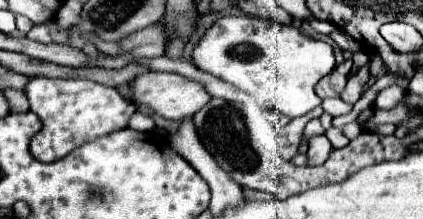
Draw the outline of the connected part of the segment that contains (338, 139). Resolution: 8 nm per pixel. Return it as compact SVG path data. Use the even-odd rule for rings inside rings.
M332 128L332 130L324 132L324 136L330 140L332 148L344 148L344 146L348 146L348 142L350 142L350 140L342 134L342 130L338 130L338 128Z

